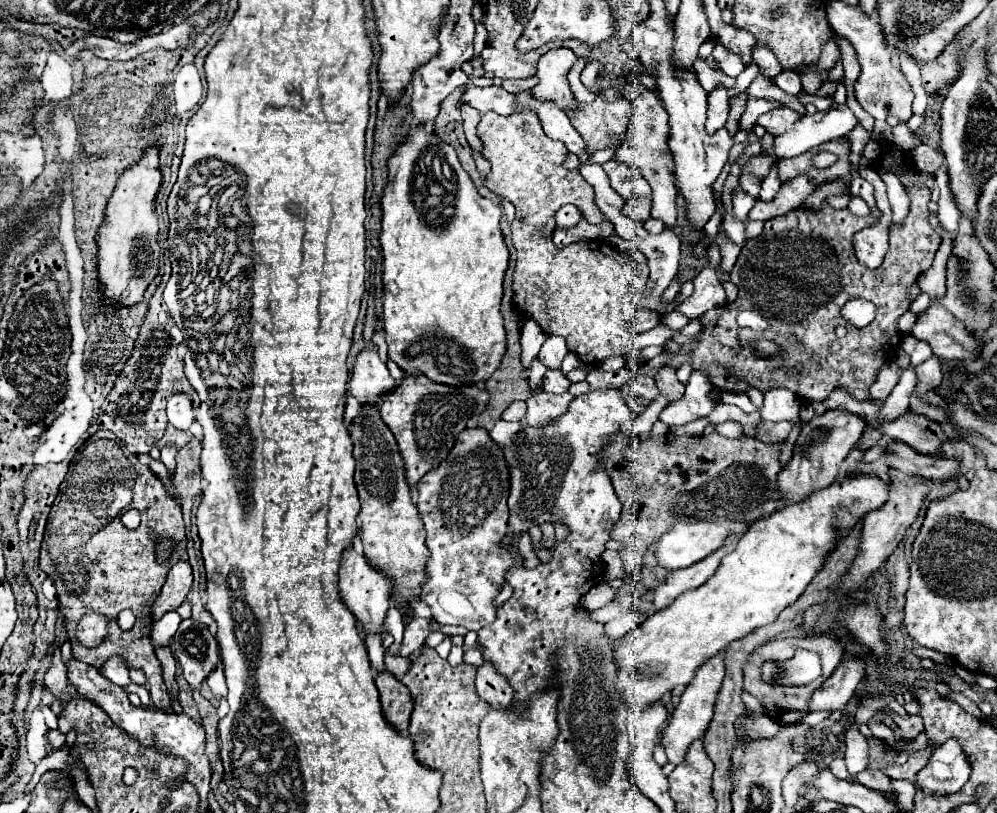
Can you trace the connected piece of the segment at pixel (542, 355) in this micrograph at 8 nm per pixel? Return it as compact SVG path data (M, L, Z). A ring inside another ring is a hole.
M547 337L537 357L547 369L559 369L561 361L566 355L567 345L566 341L563 341L563 337Z

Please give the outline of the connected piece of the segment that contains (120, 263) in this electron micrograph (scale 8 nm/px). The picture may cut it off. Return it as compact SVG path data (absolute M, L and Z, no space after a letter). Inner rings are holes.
M159 145L145 149L141 159L123 171L105 209L105 221L97 231L97 279L103 305L133 307L143 301L143 293L159 273L159 221L155 215L155 197L161 187Z

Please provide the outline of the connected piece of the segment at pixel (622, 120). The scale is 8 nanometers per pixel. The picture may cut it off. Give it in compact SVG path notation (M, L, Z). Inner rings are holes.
M597 95L591 105L579 103L579 109L567 115L587 143L587 151L595 153L597 149L605 149L609 145L623 145L623 133L627 131L629 113L631 105L625 97L607 103Z

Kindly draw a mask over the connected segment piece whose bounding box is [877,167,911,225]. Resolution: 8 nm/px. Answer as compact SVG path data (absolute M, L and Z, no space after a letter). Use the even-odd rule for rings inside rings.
M879 167L877 173L883 179L883 183L887 185L887 195L889 195L889 203L891 203L891 211L893 211L893 223L895 225L901 225L903 219L907 217L907 213L909 213L911 201L909 201L907 193L905 193L903 185L895 177L895 173L887 171L885 167Z

